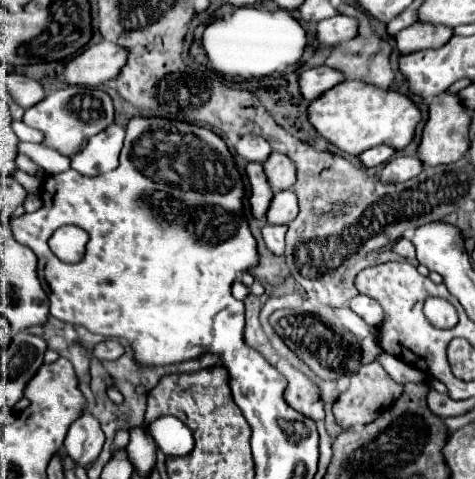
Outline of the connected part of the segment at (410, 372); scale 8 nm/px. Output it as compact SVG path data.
M381 353L377 361L385 367L385 371L387 371L389 375L393 375L393 379L395 379L397 383L425 381L425 375L423 375L421 371L417 371L417 369L405 365L403 361L399 361L397 357L393 357L393 355L389 355L389 353Z

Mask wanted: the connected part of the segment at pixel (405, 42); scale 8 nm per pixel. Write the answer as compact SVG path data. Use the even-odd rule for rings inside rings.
M413 23L411 27L405 27L395 35L397 49L405 53L421 51L421 49L437 49L445 45L453 37L453 29L445 25L435 25L435 23Z

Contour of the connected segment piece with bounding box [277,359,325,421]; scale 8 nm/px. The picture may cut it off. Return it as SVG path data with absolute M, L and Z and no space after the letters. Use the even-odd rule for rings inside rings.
M279 359L277 369L287 377L287 389L285 399L293 409L301 411L303 415L309 415L311 419L323 419L325 417L325 403L321 397L321 389L315 385L311 377L295 369L287 359Z

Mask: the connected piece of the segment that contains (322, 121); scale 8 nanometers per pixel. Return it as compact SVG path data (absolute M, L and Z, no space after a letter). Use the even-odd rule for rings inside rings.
M343 81L309 105L309 119L321 137L345 153L359 155L375 145L393 145L397 151L405 149L413 141L421 109L405 93L381 89L365 81Z

